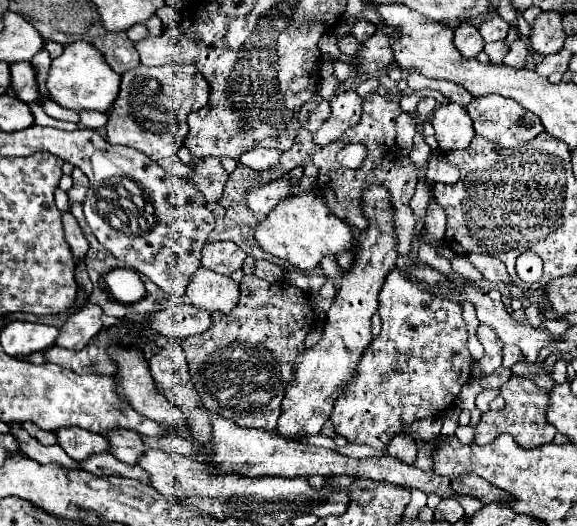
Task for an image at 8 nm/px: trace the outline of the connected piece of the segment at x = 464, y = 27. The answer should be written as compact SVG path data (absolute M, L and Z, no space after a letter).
M460 23L454 29L454 45L458 47L458 51L464 57L476 57L482 51L484 41L482 41L482 35L478 33L476 27L472 27L468 23Z

